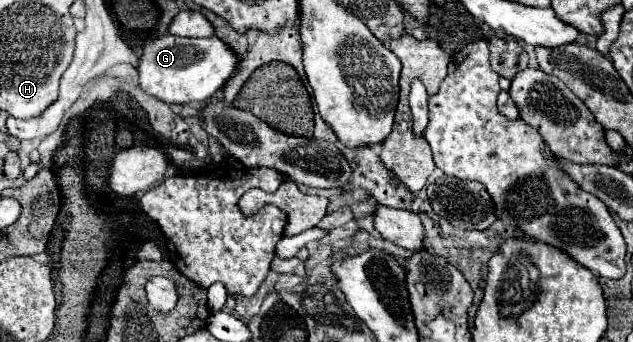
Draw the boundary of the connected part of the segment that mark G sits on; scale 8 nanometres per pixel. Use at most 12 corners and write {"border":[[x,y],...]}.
{"border":[[219,38],[145,42],[139,86],[203,102],[237,72]]}

